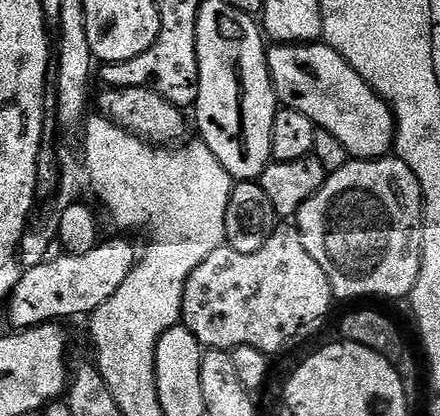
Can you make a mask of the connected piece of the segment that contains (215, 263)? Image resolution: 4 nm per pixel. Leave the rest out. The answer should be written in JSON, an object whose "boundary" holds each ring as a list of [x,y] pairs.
{"boundary":[[[284,223],[274,230],[270,239],[266,239],[263,247],[253,253],[234,251],[226,243],[210,251],[210,255],[206,255],[206,259],[190,271],[190,279],[186,279],[180,320],[204,349],[231,351],[238,347],[254,347],[275,355],[282,352],[299,333],[318,324],[331,311],[332,304],[334,298],[326,271],[322,271],[322,267],[314,263],[310,251],[306,251],[306,243],[302,243],[302,235],[295,224]]]}

